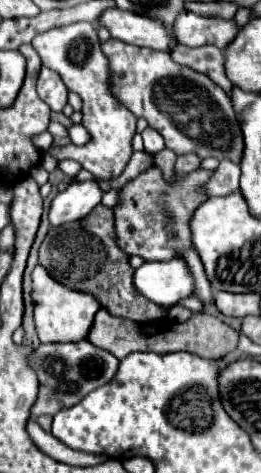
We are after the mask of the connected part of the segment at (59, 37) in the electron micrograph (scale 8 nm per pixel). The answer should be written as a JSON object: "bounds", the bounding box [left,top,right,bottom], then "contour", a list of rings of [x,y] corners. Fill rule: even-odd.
{"bounds":[32,22,136,180],"contour":[[[74,22],[68,26],[52,28],[48,32],[38,34],[32,40],[34,50],[40,54],[42,64],[62,78],[68,90],[76,92],[84,106],[82,106],[82,126],[90,132],[92,140],[86,146],[64,146],[50,150],[58,160],[72,158],[82,164],[82,168],[90,170],[102,180],[118,178],[130,156],[132,156],[132,136],[136,134],[136,116],[110,92],[110,62],[102,52],[100,38],[96,26],[92,22]]]}

